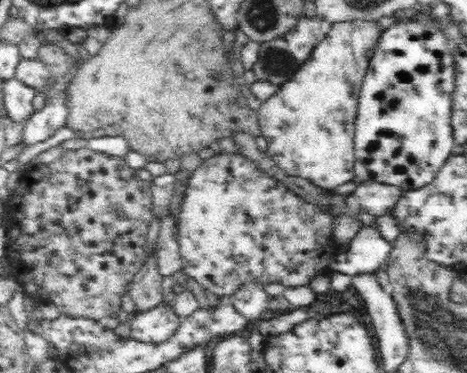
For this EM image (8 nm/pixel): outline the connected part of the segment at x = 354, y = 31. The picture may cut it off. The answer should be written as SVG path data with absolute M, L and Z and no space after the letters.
M358 18L334 22L326 27L326 38L312 50L310 57L299 66L292 78L281 85L272 98L261 104L257 117L262 136L267 140L267 154L286 174L307 178L330 193L355 177L353 134L359 85L368 66L366 52L375 48L380 32L382 28L377 20Z

